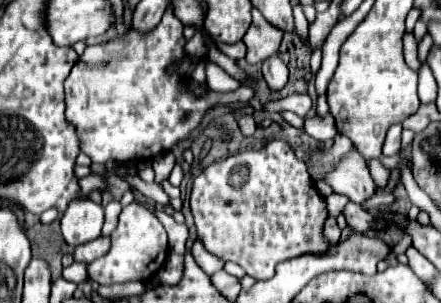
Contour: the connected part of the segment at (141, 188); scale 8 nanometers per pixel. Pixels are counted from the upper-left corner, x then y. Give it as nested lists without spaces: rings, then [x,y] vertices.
[[[137,175],[125,177],[125,181],[127,181],[133,189],[137,189],[139,193],[143,193],[147,199],[153,199],[155,203],[161,203],[161,205],[167,205],[167,203],[169,203],[167,193],[165,193],[157,183],[145,183],[145,181],[141,181]]]

